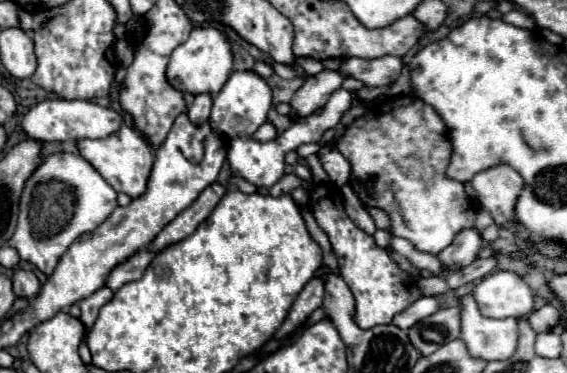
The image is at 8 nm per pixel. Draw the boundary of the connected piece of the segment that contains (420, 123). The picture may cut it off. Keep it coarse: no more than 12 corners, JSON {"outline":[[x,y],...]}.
{"outline":[[413,96],[337,142],[391,232],[439,254],[475,226],[445,122]]}

